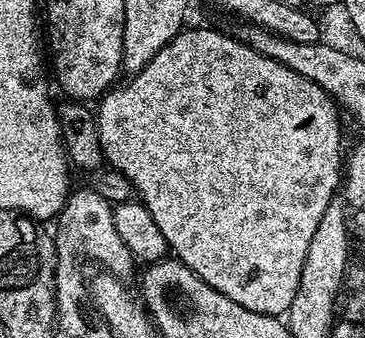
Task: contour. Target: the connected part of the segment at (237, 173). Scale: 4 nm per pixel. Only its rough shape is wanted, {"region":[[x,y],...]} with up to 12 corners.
{"region":[[185,27],[94,113],[171,255],[287,313],[336,101]]}

